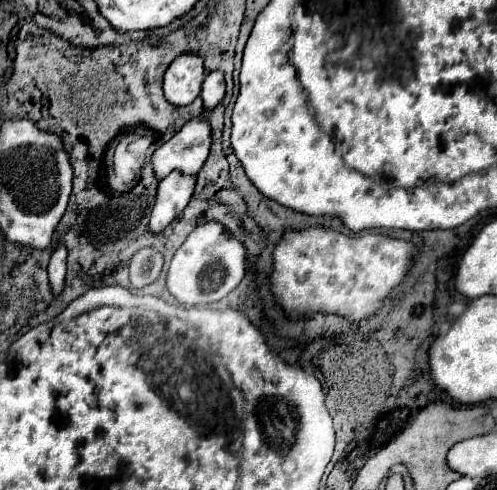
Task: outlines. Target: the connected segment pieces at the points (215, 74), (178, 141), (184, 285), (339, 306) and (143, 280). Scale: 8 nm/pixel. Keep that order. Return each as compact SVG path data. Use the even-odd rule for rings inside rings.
M213 70L205 76L203 80L203 90L201 90L201 98L205 102L205 108L211 110L215 108L225 96L225 80L223 80L223 72Z
M195 116L187 120L183 128L153 154L153 170L159 180L173 170L181 170L183 174L197 174L209 156L209 146L211 126L207 118Z
M209 220L199 224L175 252L167 272L167 288L181 304L205 306L227 296L243 280L243 276L245 246L233 238L221 222Z
M307 228L301 232L293 232L293 230L285 232L283 240L277 244L273 252L275 270L271 274L271 286L273 286L275 302L281 304L291 318L307 318L317 310L353 316L355 320L367 318L377 310L377 306L381 306L387 292L403 280L411 264L411 258L415 254L417 250L411 242L387 238L381 234L363 234L357 238L349 238L327 228Z
M147 246L135 252L129 262L129 278L131 278L133 288L137 290L157 280L161 268L163 268L163 256L155 248Z

